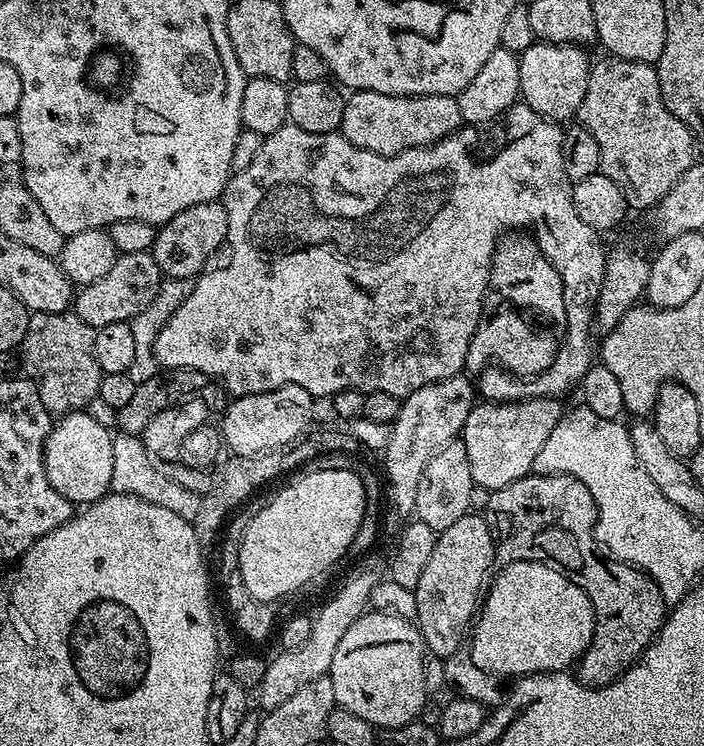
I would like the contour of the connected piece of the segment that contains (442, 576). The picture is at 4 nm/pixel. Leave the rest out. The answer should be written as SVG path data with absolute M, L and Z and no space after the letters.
M469 514L458 518L454 526L450 526L437 535L434 554L430 554L430 562L426 562L426 570L422 570L422 578L418 578L418 586L414 590L416 594L415 623L420 629L421 638L424 639L425 649L433 657L443 658L454 654L465 643L470 632L470 625L482 603L482 589L486 584L484 572L491 573L492 563L497 563L497 560L496 547L483 515Z

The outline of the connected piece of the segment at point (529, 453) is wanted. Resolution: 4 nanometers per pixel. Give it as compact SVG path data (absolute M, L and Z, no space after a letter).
M542 395L508 403L473 404L462 433L466 458L470 458L473 485L477 489L496 492L502 486L510 486L510 482L518 482L518 478L529 475L538 450L559 424L562 415L560 403L559 399Z

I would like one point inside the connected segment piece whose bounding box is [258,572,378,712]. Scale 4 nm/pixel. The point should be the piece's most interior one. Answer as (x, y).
(290, 670)

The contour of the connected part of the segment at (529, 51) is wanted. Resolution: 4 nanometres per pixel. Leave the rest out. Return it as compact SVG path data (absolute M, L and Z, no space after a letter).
M534 42L530 47L519 53L520 65L518 66L518 78L520 79L520 100L528 104L530 110L540 116L548 117L553 122L568 122L579 113L582 106L582 98L586 98L586 86L588 85L588 69L590 59L583 47L574 44L545 44Z

